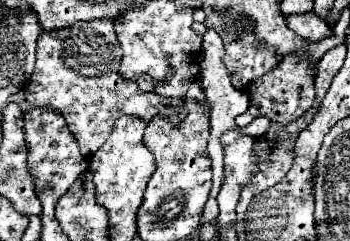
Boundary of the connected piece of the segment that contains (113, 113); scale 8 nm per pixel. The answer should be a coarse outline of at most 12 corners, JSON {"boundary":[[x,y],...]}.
{"boundary":[[114,23],[44,31],[26,101],[54,107],[86,159],[116,117],[184,99],[116,73]]}

